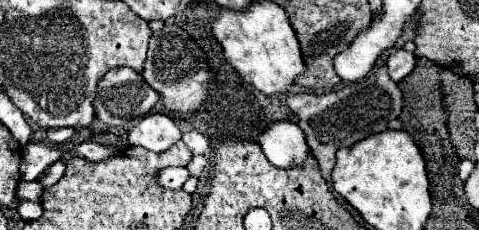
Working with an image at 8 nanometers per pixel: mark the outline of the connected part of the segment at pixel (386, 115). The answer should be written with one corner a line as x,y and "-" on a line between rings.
387,67
373,69
371,75
363,81
357,81
353,87
341,87
331,93
321,95
289,95
289,107
299,117
299,127
305,131
309,149
313,151
319,167
325,175
325,181
331,183
331,171
335,163
335,151
339,147
349,147
373,133
387,129
391,119
397,119
403,109
403,95
397,83
387,75

